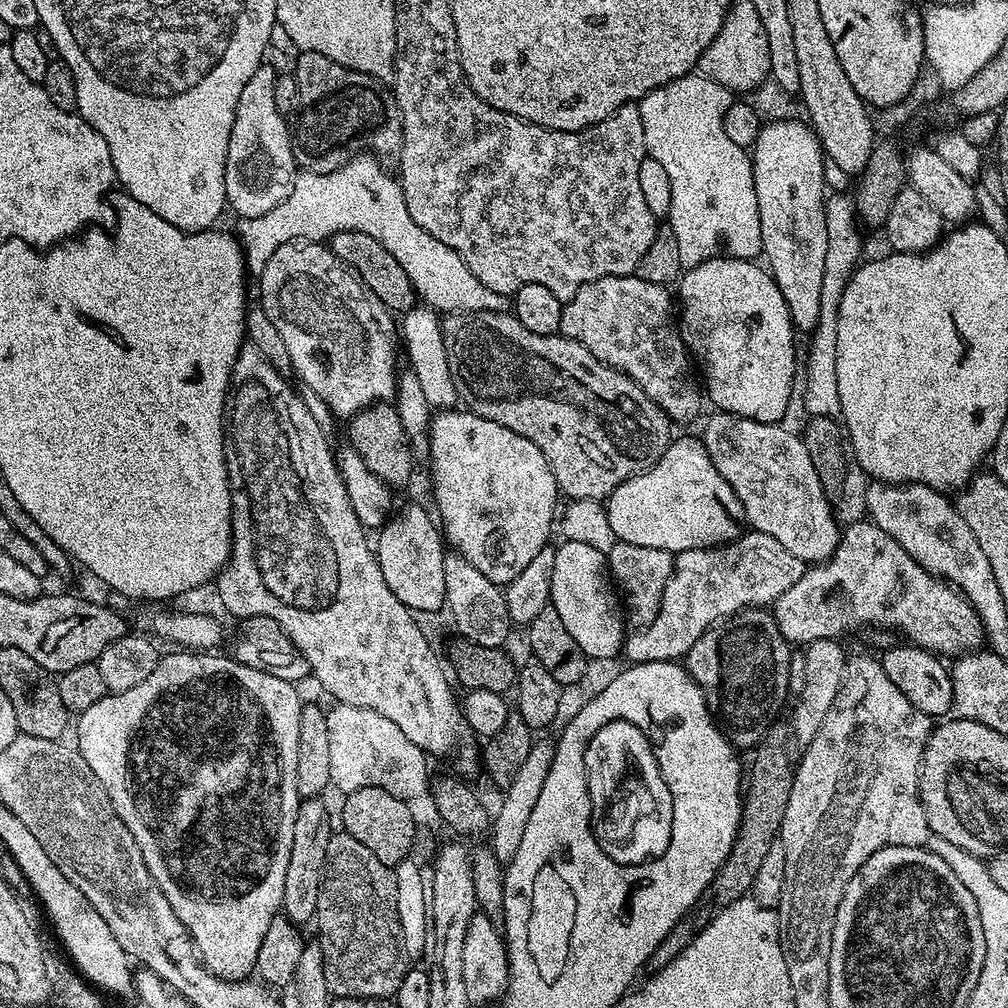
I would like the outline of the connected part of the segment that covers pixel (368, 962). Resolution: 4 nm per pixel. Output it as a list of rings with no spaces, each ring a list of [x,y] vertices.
[[[343,830],[333,831],[330,842],[326,842],[326,862],[324,863],[324,877],[322,886],[318,890],[318,906],[314,917],[314,925],[320,931],[318,943],[322,950],[322,966],[324,967],[324,977],[329,993],[333,997],[344,997],[346,999],[384,999],[395,997],[398,985],[402,983],[402,978],[406,978],[410,967],[410,959],[404,952],[403,938],[400,936],[400,924],[398,916],[397,883],[393,865],[383,864],[367,846],[362,846],[358,838],[354,838],[350,833]]]

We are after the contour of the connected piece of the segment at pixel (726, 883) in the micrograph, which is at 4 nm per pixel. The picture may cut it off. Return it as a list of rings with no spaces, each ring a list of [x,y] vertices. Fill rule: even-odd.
[[[784,718],[775,720],[751,756],[752,769],[749,772],[747,769],[746,772],[744,810],[740,815],[740,829],[734,840],[734,846],[726,862],[722,862],[718,874],[714,874],[710,886],[702,890],[698,902],[694,902],[692,909],[676,923],[674,930],[670,930],[670,934],[666,934],[662,942],[658,942],[658,950],[650,954],[646,965],[649,973],[663,970],[682,950],[686,950],[686,946],[690,946],[690,942],[694,942],[699,932],[706,930],[706,926],[710,926],[710,922],[718,918],[718,914],[722,914],[722,910],[726,910],[726,906],[730,906],[730,902],[738,902],[743,896],[751,893],[754,877],[758,875],[770,846],[777,844],[780,839],[782,818],[786,814],[786,802],[790,802],[790,786],[794,782],[798,760],[798,745],[796,735],[792,733],[791,723]]]

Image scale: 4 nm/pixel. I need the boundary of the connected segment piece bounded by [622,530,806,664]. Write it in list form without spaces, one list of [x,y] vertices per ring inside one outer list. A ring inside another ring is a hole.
[[[755,530],[745,531],[738,539],[714,548],[681,552],[675,557],[672,577],[666,582],[654,622],[643,625],[625,639],[623,655],[628,655],[632,664],[645,664],[648,660],[679,661],[687,657],[690,646],[702,638],[707,628],[744,608],[775,604],[805,571],[804,561],[794,558],[782,542]]]

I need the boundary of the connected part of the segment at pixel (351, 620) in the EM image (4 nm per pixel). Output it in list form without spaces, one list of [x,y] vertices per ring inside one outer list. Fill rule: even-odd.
[[[245,346],[245,347],[243,347],[243,348],[241,348],[241,349],[240,349],[240,353],[239,353],[239,354],[238,354],[238,358],[237,358],[237,359],[236,359],[236,361],[235,361],[235,362],[234,362],[234,366],[233,366],[233,367],[232,367],[232,378],[231,378],[231,381],[230,381],[230,383],[229,383],[229,385],[228,385],[228,399],[227,399],[227,401],[226,401],[226,407],[225,407],[225,409],[224,409],[224,457],[225,457],[225,458],[226,458],[226,466],[227,466],[227,467],[228,467],[228,481],[229,481],[229,482],[230,482],[230,490],[231,490],[231,491],[232,491],[232,552],[231,552],[231,554],[229,554],[229,556],[228,556],[228,562],[227,562],[227,564],[225,564],[225,566],[224,566],[224,569],[223,569],[223,570],[221,570],[221,571],[220,571],[220,574],[219,574],[219,576],[217,576],[217,577],[216,577],[216,579],[215,579],[215,581],[214,581],[214,587],[216,587],[216,592],[217,592],[217,594],[218,594],[218,595],[220,595],[220,604],[221,604],[221,606],[222,606],[222,607],[224,607],[224,608],[225,608],[225,610],[226,610],[226,611],[228,611],[228,612],[229,612],[229,614],[230,614],[230,615],[232,615],[232,616],[236,616],[236,617],[235,617],[235,618],[247,618],[247,617],[249,617],[249,616],[269,616],[269,617],[270,617],[270,618],[274,618],[274,622],[278,622],[278,626],[282,626],[282,630],[286,630],[286,634],[287,634],[287,635],[288,635],[288,637],[289,637],[289,638],[290,638],[290,642],[294,642],[294,646],[298,646],[298,650],[299,650],[299,651],[300,651],[300,652],[301,652],[301,654],[302,654],[302,655],[303,655],[303,656],[304,656],[304,657],[305,657],[305,658],[306,658],[306,662],[307,662],[307,663],[308,663],[308,671],[309,671],[309,673],[311,673],[311,675],[312,675],[312,676],[313,676],[313,677],[314,677],[314,680],[315,680],[315,676],[316,676],[316,680],[317,680],[317,682],[318,682],[318,683],[320,683],[320,684],[321,684],[321,686],[322,686],[322,687],[324,687],[324,688],[325,688],[325,690],[326,690],[326,691],[328,691],[328,692],[329,692],[329,694],[330,694],[330,695],[332,695],[332,696],[333,696],[333,697],[332,697],[332,698],[331,698],[331,699],[332,699],[332,700],[333,700],[333,701],[335,701],[335,703],[337,703],[337,704],[349,704],[349,705],[350,705],[350,706],[362,706],[362,707],[363,707],[363,708],[369,708],[369,709],[370,709],[370,710],[374,710],[374,714],[382,714],[382,718],[390,718],[390,722],[394,722],[394,726],[398,726],[398,730],[402,730],[402,734],[406,734],[406,738],[410,738],[410,742],[414,742],[414,746],[418,746],[418,747],[419,747],[419,748],[420,748],[420,749],[422,749],[422,750],[423,750],[423,752],[424,752],[424,753],[426,753],[426,754],[427,754],[427,755],[428,755],[428,756],[429,756],[429,757],[432,757],[432,758],[435,758],[435,756],[449,756],[449,758],[450,758],[450,759],[452,759],[452,760],[453,760],[453,762],[454,762],[454,763],[456,763],[456,768],[457,768],[457,769],[456,769],[456,768],[455,768],[455,771],[456,771],[456,772],[457,772],[457,773],[459,773],[459,775],[460,775],[460,776],[461,776],[461,777],[464,777],[464,778],[472,778],[472,777],[468,777],[468,776],[472,776],[472,775],[474,775],[474,774],[475,774],[475,772],[477,772],[477,773],[479,773],[479,772],[480,772],[480,771],[481,771],[481,768],[482,768],[482,764],[481,764],[481,761],[480,761],[480,760],[479,760],[479,759],[478,759],[478,744],[477,744],[477,748],[476,748],[476,743],[478,743],[478,737],[477,737],[477,735],[476,735],[476,733],[475,733],[475,732],[473,732],[473,730],[472,730],[472,728],[471,728],[471,727],[470,727],[470,726],[469,726],[469,725],[468,725],[468,723],[467,723],[467,722],[466,722],[466,718],[465,718],[465,717],[464,717],[464,709],[463,709],[463,707],[462,707],[462,704],[461,704],[461,701],[460,701],[460,700],[459,700],[459,699],[458,699],[458,696],[455,696],[455,694],[454,694],[454,693],[452,693],[452,688],[453,688],[453,689],[454,689],[454,684],[453,684],[453,681],[452,681],[452,680],[451,680],[451,679],[450,679],[450,676],[449,676],[449,673],[448,673],[448,672],[447,672],[447,671],[446,671],[446,668],[445,668],[445,672],[446,672],[446,673],[444,673],[444,668],[443,668],[443,666],[442,666],[442,665],[440,665],[440,660],[439,660],[439,658],[438,658],[438,657],[436,657],[436,652],[435,652],[435,650],[434,650],[434,649],[432,649],[432,644],[431,644],[431,642],[430,642],[430,641],[428,641],[428,636],[427,636],[427,634],[426,634],[426,633],[424,633],[424,632],[423,632],[423,630],[422,630],[422,629],[420,629],[420,624],[419,624],[419,622],[418,622],[418,621],[416,621],[416,620],[419,620],[419,619],[417,619],[417,617],[416,617],[416,616],[415,616],[415,615],[414,615],[414,613],[413,613],[413,611],[412,611],[412,609],[410,609],[410,608],[408,608],[408,607],[406,607],[406,606],[405,606],[405,604],[403,604],[403,603],[402,603],[402,602],[398,602],[398,598],[394,598],[394,590],[390,590],[390,586],[386,586],[386,578],[382,578],[382,570],[381,570],[381,569],[380,569],[380,567],[379,567],[379,566],[378,566],[378,562],[377,562],[377,561],[376,561],[376,553],[375,553],[375,551],[374,551],[374,548],[373,548],[373,545],[372,545],[372,544],[371,544],[371,543],[370,543],[370,536],[369,536],[369,533],[368,533],[368,532],[367,532],[367,531],[366,531],[366,530],[365,530],[365,528],[363,528],[363,527],[362,527],[362,526],[361,526],[361,525],[360,525],[360,523],[359,523],[359,522],[358,522],[358,514],[354,514],[354,506],[350,506],[350,497],[348,497],[348,496],[347,496],[347,494],[346,494],[346,486],[345,486],[345,485],[344,485],[344,483],[343,483],[343,482],[342,482],[342,474],[341,474],[341,473],[340,473],[340,466],[339,466],[339,463],[338,463],[338,460],[337,460],[337,457],[336,457],[336,456],[335,456],[335,455],[334,455],[334,448],[333,448],[333,452],[332,452],[332,448],[331,448],[331,446],[330,446],[330,445],[328,445],[328,440],[327,440],[327,438],[326,438],[326,437],[324,437],[324,432],[323,432],[323,430],[322,430],[322,429],[320,429],[320,424],[319,424],[319,422],[318,422],[318,421],[316,421],[316,416],[315,416],[315,414],[314,414],[314,413],[312,413],[312,412],[311,412],[311,410],[310,410],[310,409],[308,409],[308,408],[307,408],[307,406],[306,406],[306,405],[304,405],[304,400],[303,400],[303,398],[302,398],[302,397],[300,397],[300,396],[299,396],[299,394],[298,394],[298,393],[296,393],[296,392],[295,392],[295,390],[294,390],[294,389],[292,389],[292,388],[291,388],[291,386],[290,386],[290,385],[288,385],[288,384],[287,384],[287,382],[286,382],[286,381],[284,381],[284,380],[286,380],[286,376],[285,376],[285,373],[283,373],[283,372],[279,372],[279,371],[278,371],[278,370],[276,370],[276,369],[275,369],[275,368],[274,368],[274,366],[272,366],[272,365],[271,365],[271,362],[270,362],[270,361],[269,361],[269,360],[268,360],[268,358],[266,358],[266,357],[264,357],[264,356],[263,356],[263,355],[262,355],[262,353],[260,353],[260,352],[259,352],[259,350],[257,350],[257,349],[256,349],[256,348],[254,348],[254,347],[253,347],[253,346]]]

